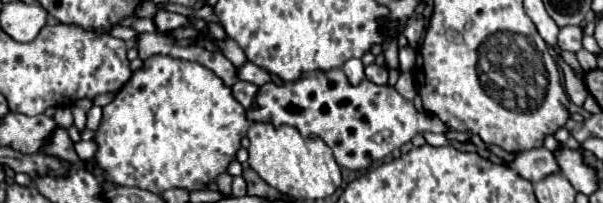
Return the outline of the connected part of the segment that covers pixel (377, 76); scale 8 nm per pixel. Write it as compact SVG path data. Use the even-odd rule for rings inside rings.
M377 64L365 66L365 76L377 86L387 86L387 68L381 68Z

